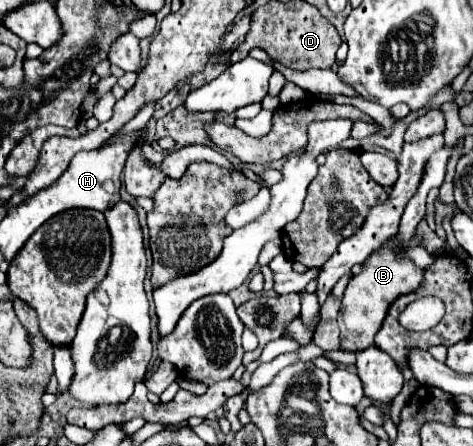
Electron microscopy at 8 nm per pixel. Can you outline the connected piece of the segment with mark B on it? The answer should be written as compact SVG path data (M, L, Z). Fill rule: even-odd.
M405 248L401 250L385 250L385 254L373 252L363 264L363 270L353 276L347 284L347 290L343 294L341 314L337 318L341 328L341 350L345 352L357 352L365 350L373 344L373 338L377 330L381 328L381 322L385 320L385 314L391 306L391 302L397 300L401 294L411 294L421 286L423 282L423 268L417 268L409 258L403 256Z

